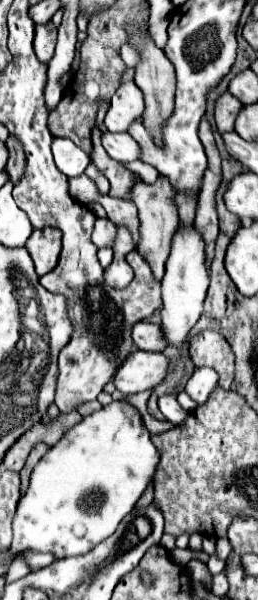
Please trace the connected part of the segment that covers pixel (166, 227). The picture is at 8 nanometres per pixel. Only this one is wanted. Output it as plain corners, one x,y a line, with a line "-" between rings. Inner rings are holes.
159,178
155,184
145,184
145,182
137,182
131,188
131,200
135,202
137,210
139,210
139,242
137,242
137,252
141,254
141,258
145,262
149,262
149,268
153,272
153,278
159,282
165,274
165,262
167,256
171,252
171,238
175,236
175,228
179,226
179,216
177,216
177,208
173,204
173,196
175,190
171,188
167,178

